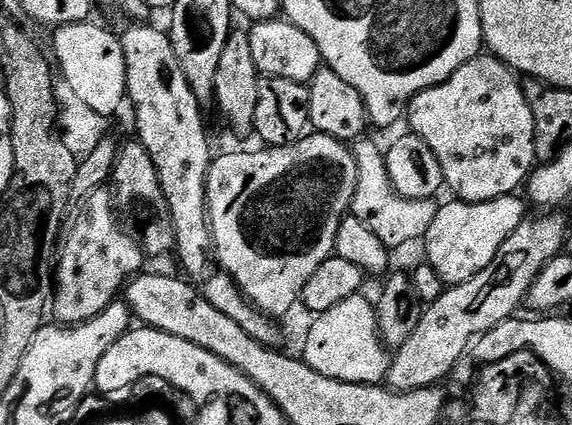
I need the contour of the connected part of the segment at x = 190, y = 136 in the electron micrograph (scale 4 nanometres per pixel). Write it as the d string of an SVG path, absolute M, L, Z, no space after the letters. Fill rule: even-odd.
M128 25L120 35L122 53L126 57L126 69L128 70L128 90L126 92L130 103L136 106L136 127L140 130L138 141L150 153L154 165L158 169L158 177L162 181L162 189L166 193L166 201L170 205L170 213L176 230L176 251L184 262L183 274L194 284L196 290L201 291L218 309L218 313L226 313L230 321L238 321L246 333L254 341L258 341L264 347L279 348L280 331L276 328L277 320L264 314L254 307L250 300L243 295L234 280L224 272L216 259L216 246L212 240L212 229L208 226L208 168L212 166L214 151L208 148L208 135L204 132L205 112L195 99L191 91L190 83L184 74L182 65L178 63L178 57L174 53L174 45L169 39L169 32L156 27L144 27L148 25Z

